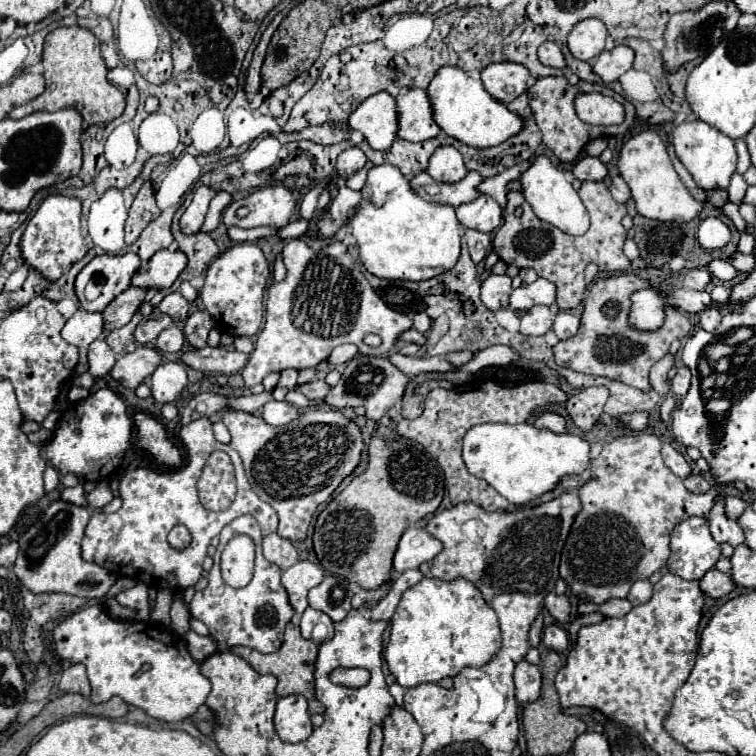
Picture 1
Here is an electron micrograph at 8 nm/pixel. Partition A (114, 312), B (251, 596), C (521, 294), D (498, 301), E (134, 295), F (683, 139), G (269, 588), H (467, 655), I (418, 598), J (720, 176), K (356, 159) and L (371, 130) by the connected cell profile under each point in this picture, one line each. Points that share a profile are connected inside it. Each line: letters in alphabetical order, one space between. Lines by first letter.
A E
B G
C
D
F J
H I
K
L

